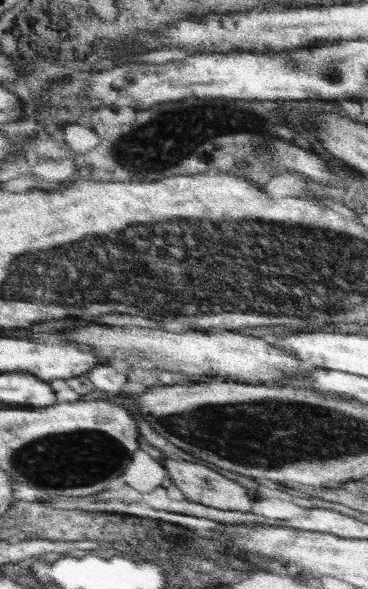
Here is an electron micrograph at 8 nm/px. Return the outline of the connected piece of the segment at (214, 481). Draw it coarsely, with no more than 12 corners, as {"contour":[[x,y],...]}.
{"contour":[[162,459],[189,501],[249,511],[259,496],[199,463]]}

